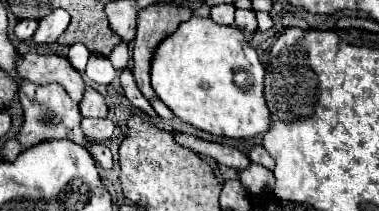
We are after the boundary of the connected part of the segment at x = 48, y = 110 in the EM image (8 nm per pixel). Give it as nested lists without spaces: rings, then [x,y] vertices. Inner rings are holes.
[[[19,80],[19,102],[23,106],[23,126],[17,138],[23,140],[25,148],[49,138],[69,138],[85,146],[81,126],[79,126],[79,120],[81,120],[79,106],[75,106],[75,102],[67,96],[61,84],[33,84],[29,80]],[[53,86],[55,86],[55,94],[51,90]],[[35,94],[47,94],[47,96],[35,96]]]

